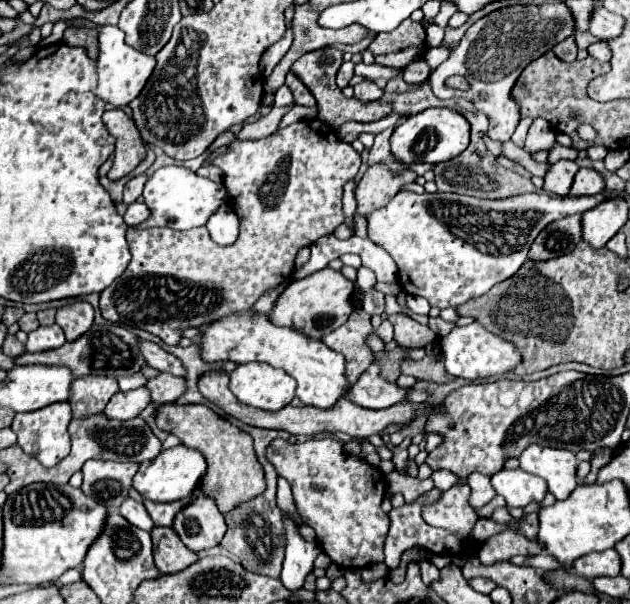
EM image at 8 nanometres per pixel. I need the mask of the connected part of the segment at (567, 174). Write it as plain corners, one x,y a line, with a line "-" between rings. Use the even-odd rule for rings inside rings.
559,160
557,164
553,164
545,176
545,190
553,192
557,196
567,196
571,190
571,182
577,174
579,166
571,160

